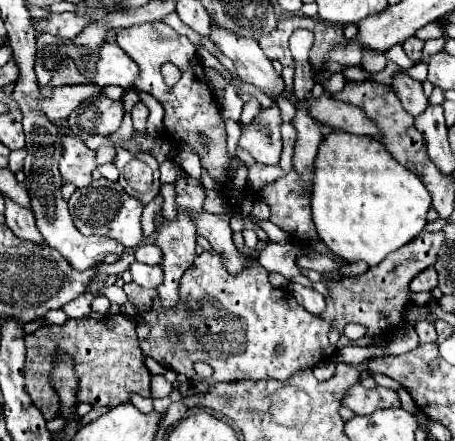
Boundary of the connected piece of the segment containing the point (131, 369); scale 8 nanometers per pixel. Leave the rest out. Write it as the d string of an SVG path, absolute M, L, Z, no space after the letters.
M116 314L104 318L70 318L62 326L46 326L38 328L34 334L26 338L26 392L32 398L32 404L44 414L46 420L52 420L60 412L60 396L54 390L50 372L54 368L54 358L60 354L68 354L74 360L74 368L78 374L78 402L88 402L92 408L114 408L122 402L128 402L132 394L150 396L150 372L144 364L144 354L138 346L136 324L132 318Z

